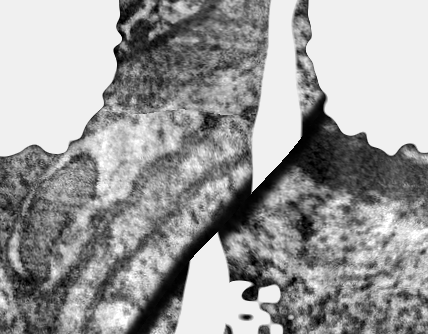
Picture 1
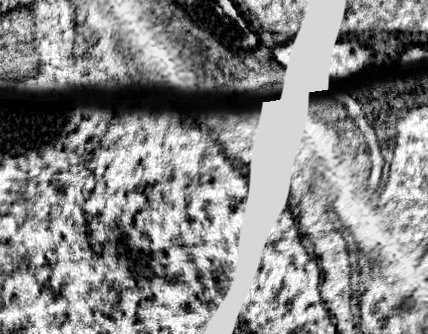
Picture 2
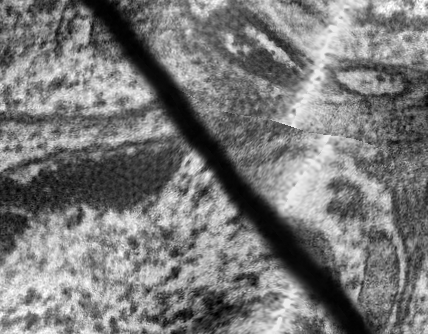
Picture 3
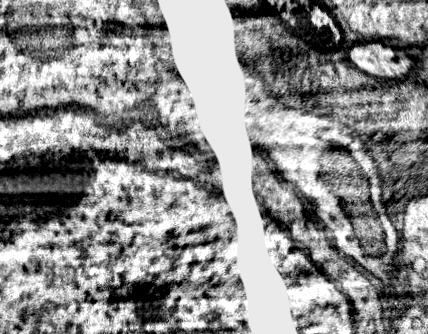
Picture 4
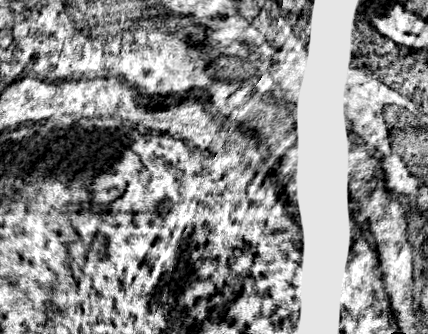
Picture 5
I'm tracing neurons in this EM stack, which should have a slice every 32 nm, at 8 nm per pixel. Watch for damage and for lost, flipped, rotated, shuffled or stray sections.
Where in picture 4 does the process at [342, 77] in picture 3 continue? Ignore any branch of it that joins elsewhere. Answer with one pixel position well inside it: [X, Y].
[376, 59]

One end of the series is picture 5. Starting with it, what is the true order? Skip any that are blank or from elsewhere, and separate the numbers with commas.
5, 1, 4, 2, 3

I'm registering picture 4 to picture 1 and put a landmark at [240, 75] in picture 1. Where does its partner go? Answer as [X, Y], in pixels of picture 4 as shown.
[165, 77]

